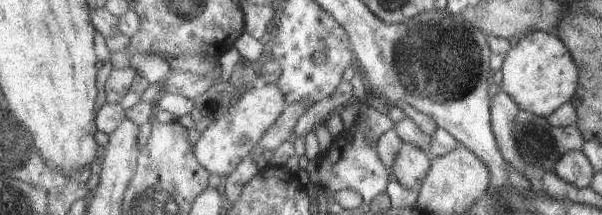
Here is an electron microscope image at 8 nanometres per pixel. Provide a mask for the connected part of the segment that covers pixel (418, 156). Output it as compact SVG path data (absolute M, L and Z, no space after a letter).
M404 143L396 155L392 175L398 181L402 181L406 187L420 191L424 187L426 175L432 165L434 165L434 161L422 147L418 147L414 143Z

